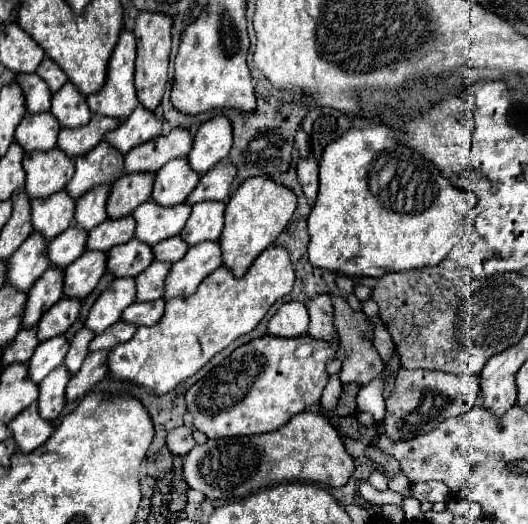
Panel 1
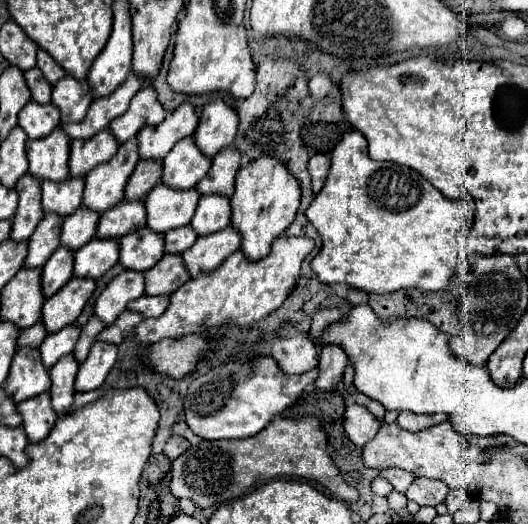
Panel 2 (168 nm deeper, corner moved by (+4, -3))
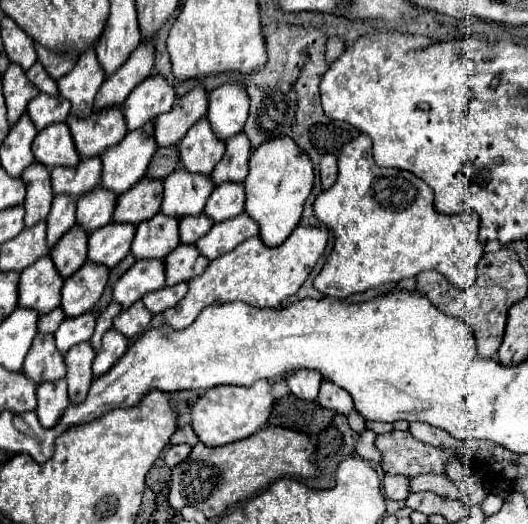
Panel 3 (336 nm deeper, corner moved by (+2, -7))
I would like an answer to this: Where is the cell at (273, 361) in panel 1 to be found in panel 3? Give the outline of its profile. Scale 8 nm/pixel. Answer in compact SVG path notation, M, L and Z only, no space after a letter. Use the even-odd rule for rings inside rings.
M258 380L250 388L238 386L214 386L206 390L204 396L192 408L192 428L202 444L216 448L224 444L232 444L244 440L266 426L268 416L272 412L272 386L268 380Z

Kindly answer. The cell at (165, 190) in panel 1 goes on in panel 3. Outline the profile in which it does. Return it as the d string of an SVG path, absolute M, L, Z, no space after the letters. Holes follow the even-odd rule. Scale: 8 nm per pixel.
M202 118L186 132L186 136L178 144L182 166L190 172L210 174L224 156L224 146L224 142L218 142L218 138L214 138L210 122Z

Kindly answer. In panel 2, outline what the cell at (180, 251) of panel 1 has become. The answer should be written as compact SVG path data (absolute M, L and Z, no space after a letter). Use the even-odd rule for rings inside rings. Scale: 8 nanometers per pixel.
M182 226L180 230L170 230L164 234L164 252L166 254L182 254L196 242L196 232L192 226Z

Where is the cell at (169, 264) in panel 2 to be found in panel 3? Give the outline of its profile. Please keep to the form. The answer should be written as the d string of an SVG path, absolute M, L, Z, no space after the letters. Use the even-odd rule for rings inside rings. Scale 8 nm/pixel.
M180 244L166 256L166 286L176 286L178 282L192 280L194 276L202 274L208 264L210 262L198 254L196 244Z

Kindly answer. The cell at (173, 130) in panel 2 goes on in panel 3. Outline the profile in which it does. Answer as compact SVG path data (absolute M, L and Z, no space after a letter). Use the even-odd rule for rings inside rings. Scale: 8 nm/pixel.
M198 84L186 96L178 98L170 112L160 114L156 118L156 130L154 130L158 146L178 144L190 130L190 126L194 126L200 118L206 116L206 98L208 98L206 88Z

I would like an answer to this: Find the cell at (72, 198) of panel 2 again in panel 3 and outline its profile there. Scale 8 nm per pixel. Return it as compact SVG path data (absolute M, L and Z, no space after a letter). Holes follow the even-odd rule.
M90 158L90 162L80 162L74 166L74 170L62 170L62 166L56 166L50 174L54 194L68 194L78 198L98 186L98 178L102 176L102 162L100 158Z

